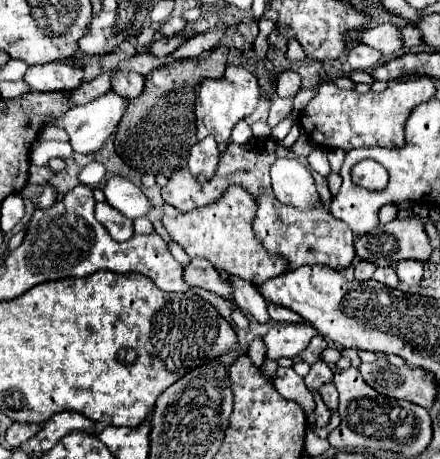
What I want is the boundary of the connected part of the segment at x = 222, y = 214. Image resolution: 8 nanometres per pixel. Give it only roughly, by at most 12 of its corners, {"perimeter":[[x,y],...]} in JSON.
{"perimeter":[[242,186],[174,218],[190,258],[258,286],[290,272],[254,234],[258,200]]}

